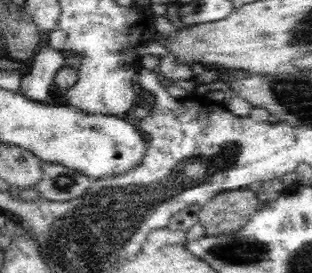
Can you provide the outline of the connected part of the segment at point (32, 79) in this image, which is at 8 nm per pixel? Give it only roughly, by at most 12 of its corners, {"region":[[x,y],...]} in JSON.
{"region":[[46,42],[23,75],[18,91],[34,102],[55,104],[54,78],[65,56]]}

